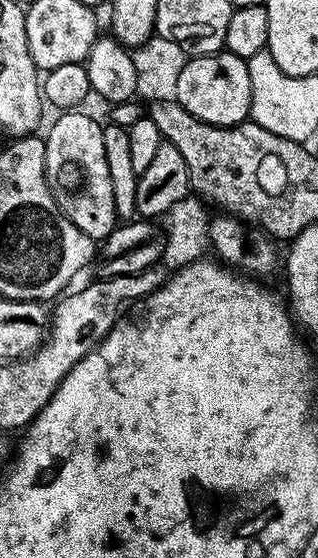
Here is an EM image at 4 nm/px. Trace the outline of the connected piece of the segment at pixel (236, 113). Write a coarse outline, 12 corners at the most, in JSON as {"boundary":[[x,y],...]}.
{"boundary":[[189,56],[175,101],[211,125],[252,112],[247,60]]}

